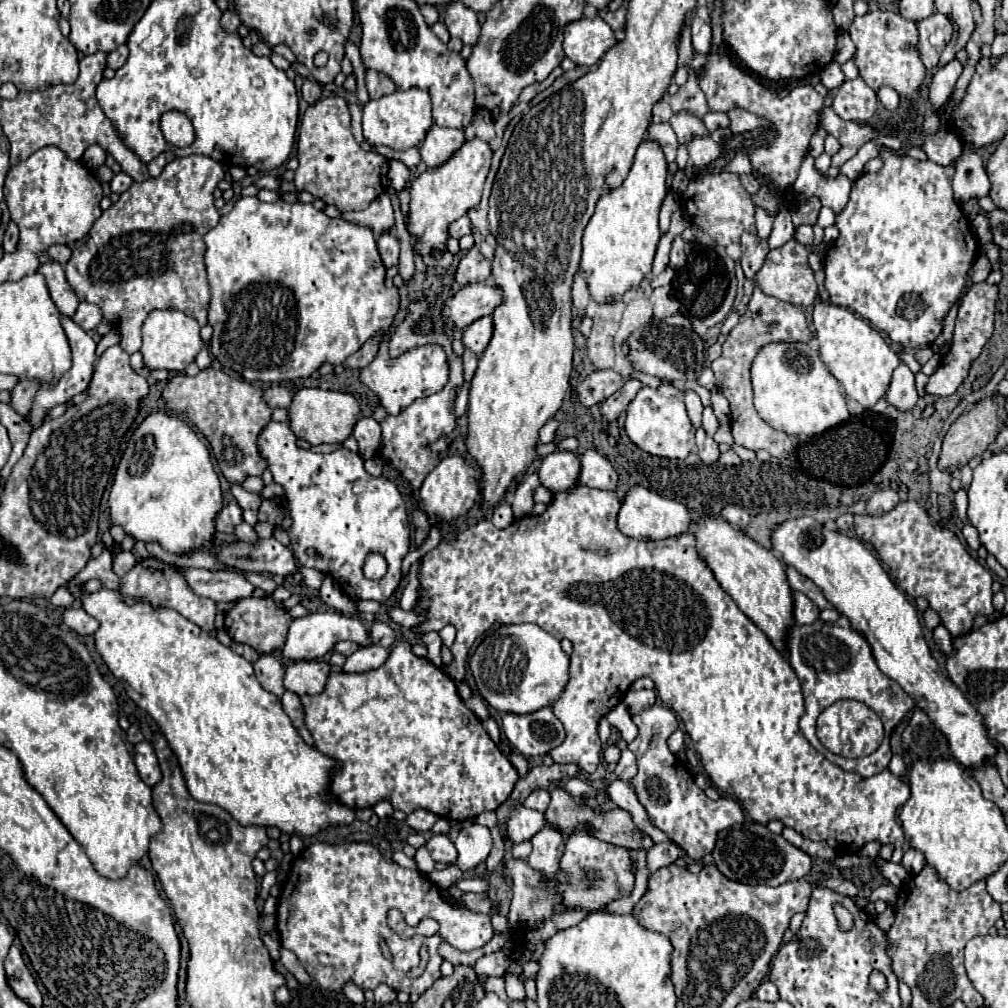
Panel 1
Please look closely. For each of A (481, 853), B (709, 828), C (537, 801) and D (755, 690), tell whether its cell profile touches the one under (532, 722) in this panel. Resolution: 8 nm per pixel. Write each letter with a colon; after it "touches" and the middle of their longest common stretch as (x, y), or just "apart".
A: apart
B: apart
C: apart
D: touches (562, 726)

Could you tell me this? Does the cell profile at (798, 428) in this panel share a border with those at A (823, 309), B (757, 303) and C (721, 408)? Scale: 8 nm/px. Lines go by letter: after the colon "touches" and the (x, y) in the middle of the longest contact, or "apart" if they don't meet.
A: touches (832, 374)
B: touches (752, 387)
C: apart

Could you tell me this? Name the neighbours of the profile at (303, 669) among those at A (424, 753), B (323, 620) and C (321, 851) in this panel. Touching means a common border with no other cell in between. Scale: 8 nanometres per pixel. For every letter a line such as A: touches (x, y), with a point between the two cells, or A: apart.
A: touches (320, 691)
B: touches (306, 659)
C: apart

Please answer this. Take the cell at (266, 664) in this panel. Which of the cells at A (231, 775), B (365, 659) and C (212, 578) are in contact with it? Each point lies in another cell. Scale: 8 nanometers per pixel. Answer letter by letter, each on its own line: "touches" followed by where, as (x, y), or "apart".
A: touches (261, 684)
B: apart
C: apart

